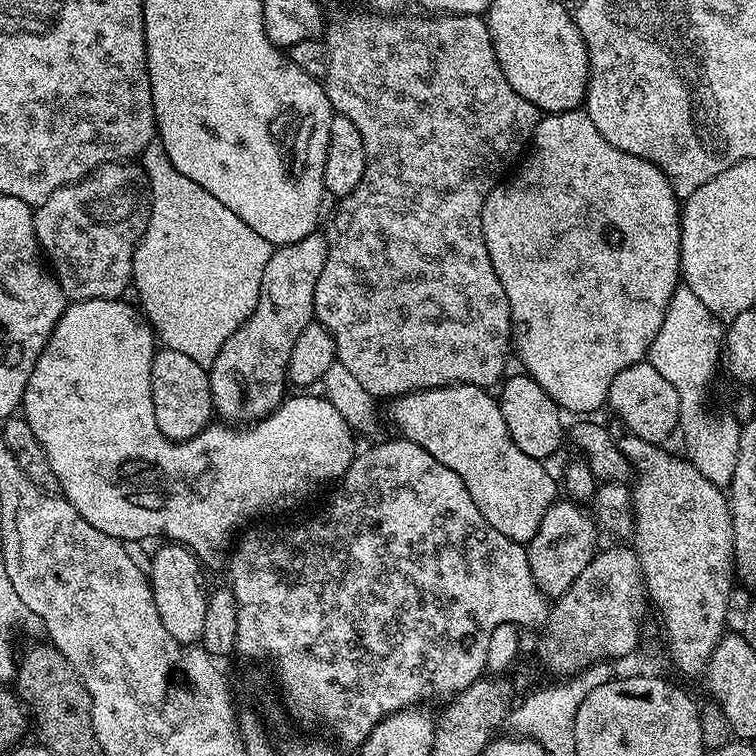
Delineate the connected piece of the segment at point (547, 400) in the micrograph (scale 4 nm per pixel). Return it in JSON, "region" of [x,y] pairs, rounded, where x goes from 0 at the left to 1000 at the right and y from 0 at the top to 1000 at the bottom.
{"region":[[[697,495],[687,496],[673,496],[660,509],[659,528],[664,553],[669,553],[669,569],[675,569],[675,579],[680,579],[680,590],[685,590],[690,601],[701,601],[701,606],[725,611],[725,607],[739,595],[741,586],[745,582],[747,586],[749,582],[749,561],[746,566],[745,558],[741,557],[743,542],[730,530],[728,521],[722,521],[722,516],[717,516],[717,511],[706,505],[706,500]]]}

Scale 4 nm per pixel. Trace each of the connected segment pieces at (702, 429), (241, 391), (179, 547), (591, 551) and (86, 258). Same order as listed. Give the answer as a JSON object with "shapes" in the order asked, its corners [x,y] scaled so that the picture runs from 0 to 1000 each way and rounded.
{"shapes":[[[[901,378],[892,384],[886,394],[881,421],[876,421],[876,431],[854,472],[856,480],[862,481],[865,489],[870,489],[870,495],[876,495],[886,511],[892,511],[892,516],[897,516],[897,571],[905,575],[903,597],[909,607],[929,627],[934,627],[939,638],[955,647],[967,642],[971,622],[976,618],[981,561],[968,548],[947,548],[947,558],[937,558],[943,546],[931,536],[931,528],[947,497],[947,487],[950,492],[955,481],[959,438],[952,419],[934,407],[929,394],[922,394],[915,381]]],[[[414,310],[388,323],[369,324],[357,347],[352,347],[341,405],[336,405],[327,426],[299,447],[299,458],[288,463],[288,474],[283,474],[275,488],[280,537],[292,557],[351,556],[376,533],[384,463],[389,463],[394,442],[414,427],[415,378],[421,378],[421,362],[426,362],[433,335],[433,311]]],[[[222,717],[198,735],[198,771],[204,802],[214,817],[214,828],[237,852],[259,854],[265,852],[267,832],[272,823],[272,776],[270,778],[271,753],[253,725],[237,717]]],[[[751,659],[737,660],[735,665],[722,675],[722,685],[717,685],[717,696],[712,696],[712,706],[697,716],[698,742],[701,759],[706,759],[706,770],[714,776],[716,783],[726,791],[738,791],[775,754],[783,737],[791,729],[788,721],[790,689],[782,676],[774,675],[766,665],[758,665]]],[[[149,214],[136,217],[120,233],[112,233],[99,243],[71,251],[61,267],[50,271],[45,280],[48,319],[53,321],[62,348],[70,349],[67,353],[79,373],[79,382],[91,398],[156,397],[165,390],[164,385],[171,385],[180,321],[196,298],[197,263],[189,221],[180,214]]]]}

